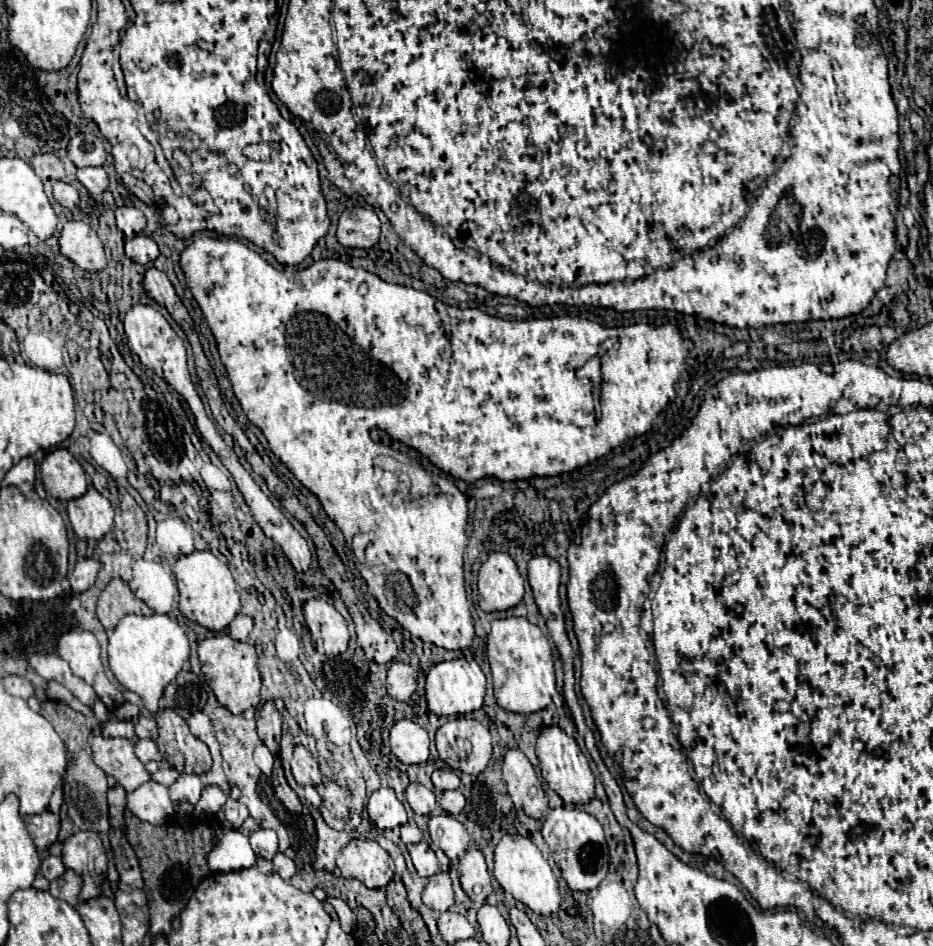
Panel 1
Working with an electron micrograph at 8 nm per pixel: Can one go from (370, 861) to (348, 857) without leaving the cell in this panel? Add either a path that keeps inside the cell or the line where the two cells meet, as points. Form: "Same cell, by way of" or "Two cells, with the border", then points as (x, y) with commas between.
Same cell, by way of (360, 867)

